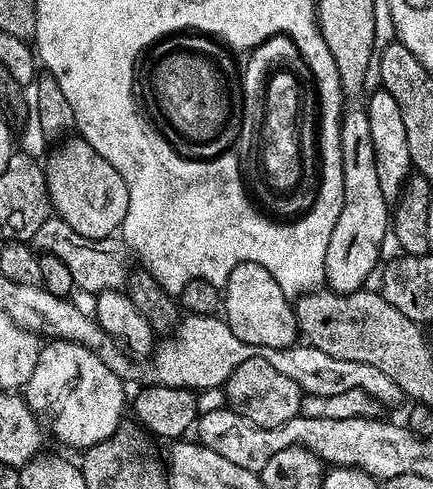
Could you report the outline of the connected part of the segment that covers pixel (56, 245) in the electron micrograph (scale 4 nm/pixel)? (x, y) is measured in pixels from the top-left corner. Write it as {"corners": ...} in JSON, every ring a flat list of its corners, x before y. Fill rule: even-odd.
{"corners":[[57,214,51,215,50,219,45,220,36,230,32,244,39,253,60,258,60,262,64,262,64,266,68,266,68,271,72,273,74,279,75,289,81,290,83,288,86,292,97,294,111,290,122,290,127,287,127,253,125,251,122,251,123,253,113,252,110,248,102,248,106,246,103,246,99,241,89,240,76,234,76,230,72,230,72,226,68,226,68,222,64,222,62,217]]}

